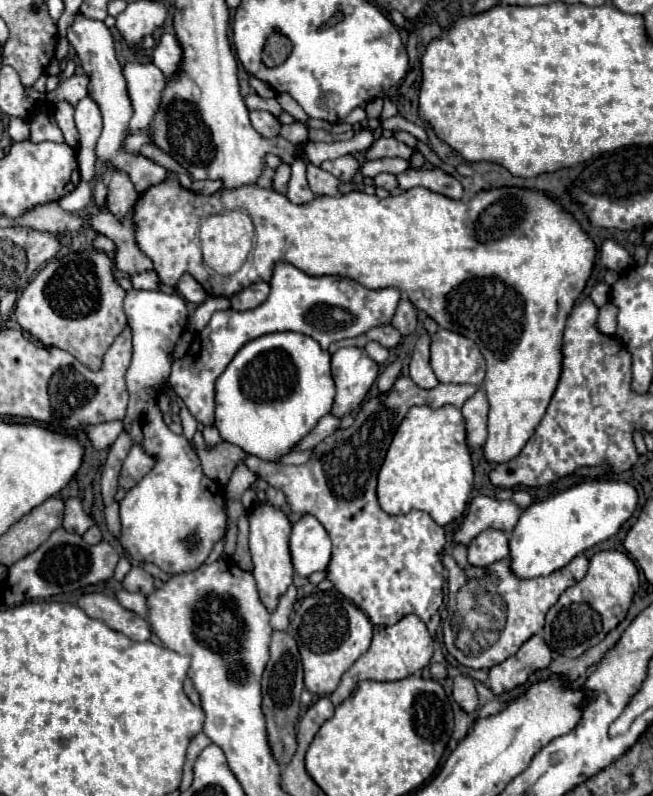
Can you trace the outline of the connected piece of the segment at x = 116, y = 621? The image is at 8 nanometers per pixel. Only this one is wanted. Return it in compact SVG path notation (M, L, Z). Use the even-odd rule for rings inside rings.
M84 594L78 600L78 606L96 620L102 620L106 626L110 626L116 632L122 632L130 640L142 642L150 638L150 626L144 618L136 616L134 612L120 606L120 602L108 594Z

